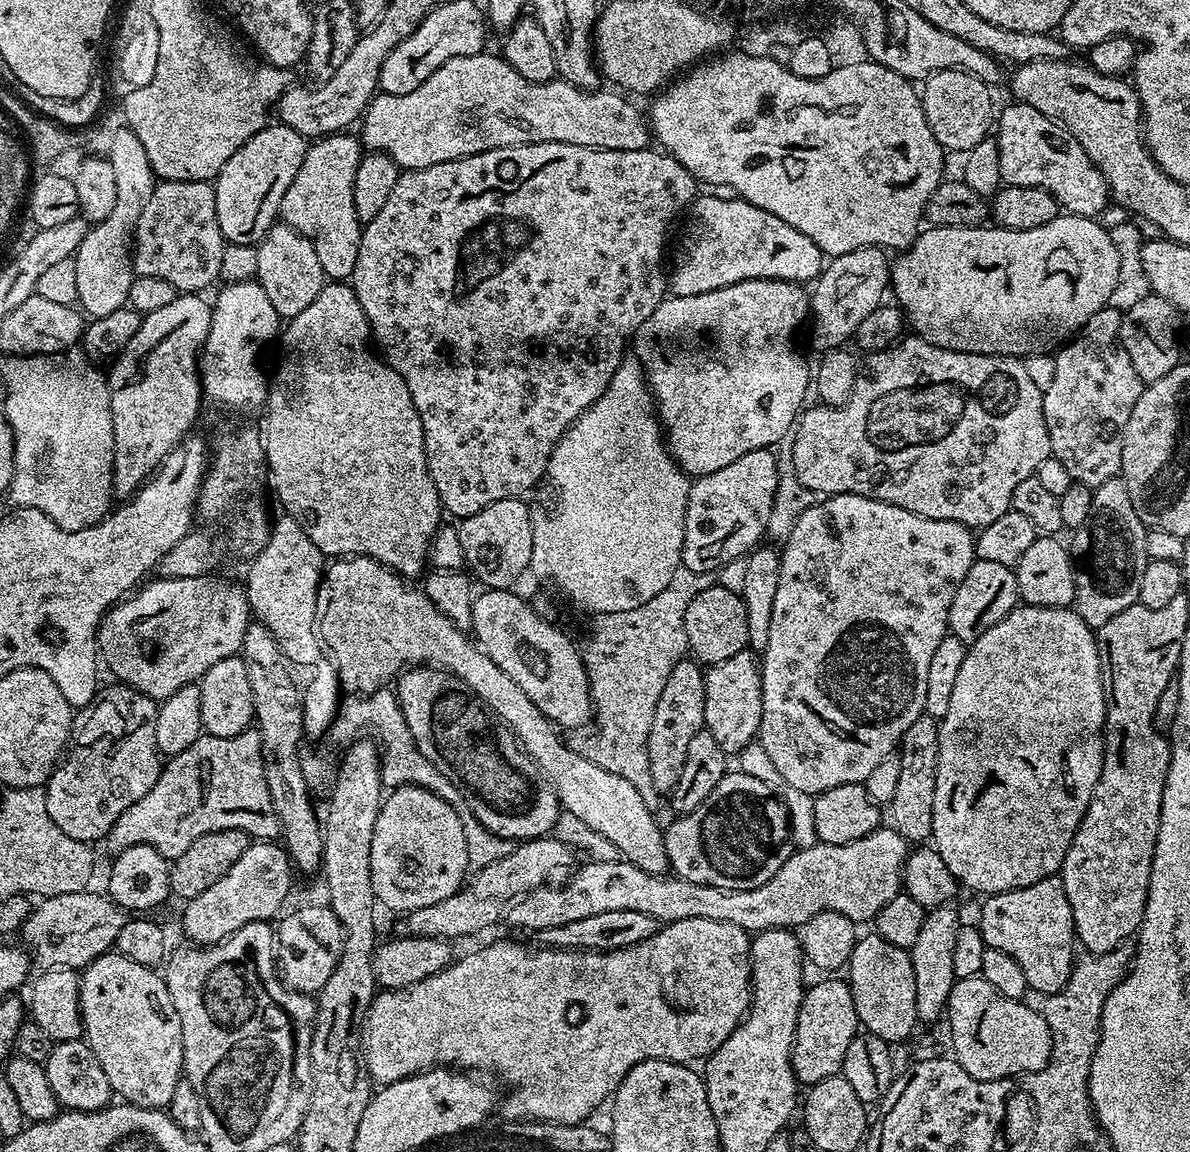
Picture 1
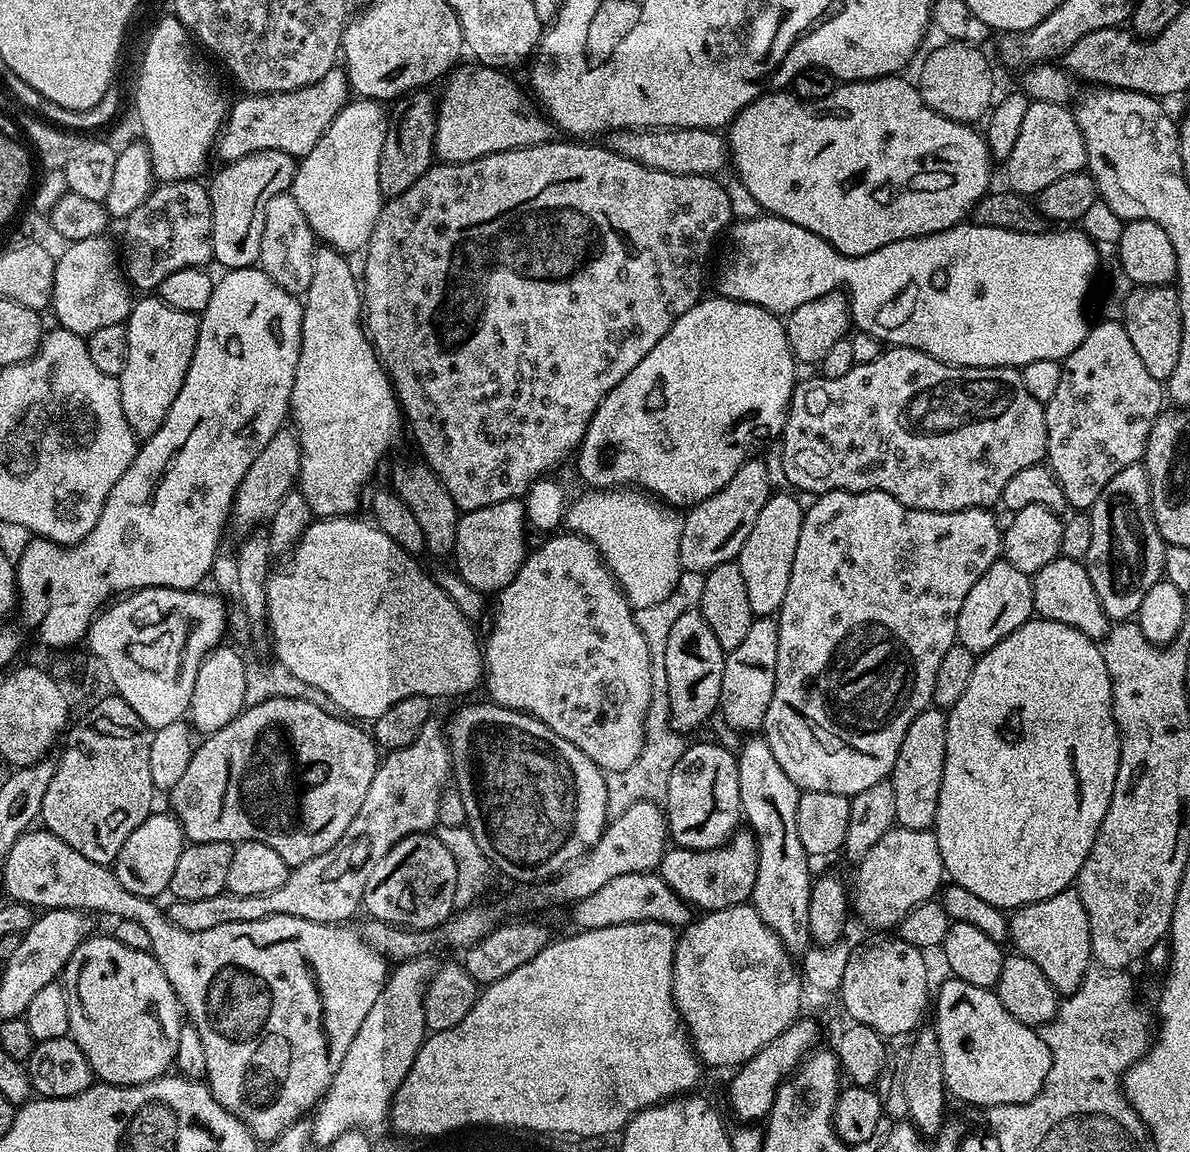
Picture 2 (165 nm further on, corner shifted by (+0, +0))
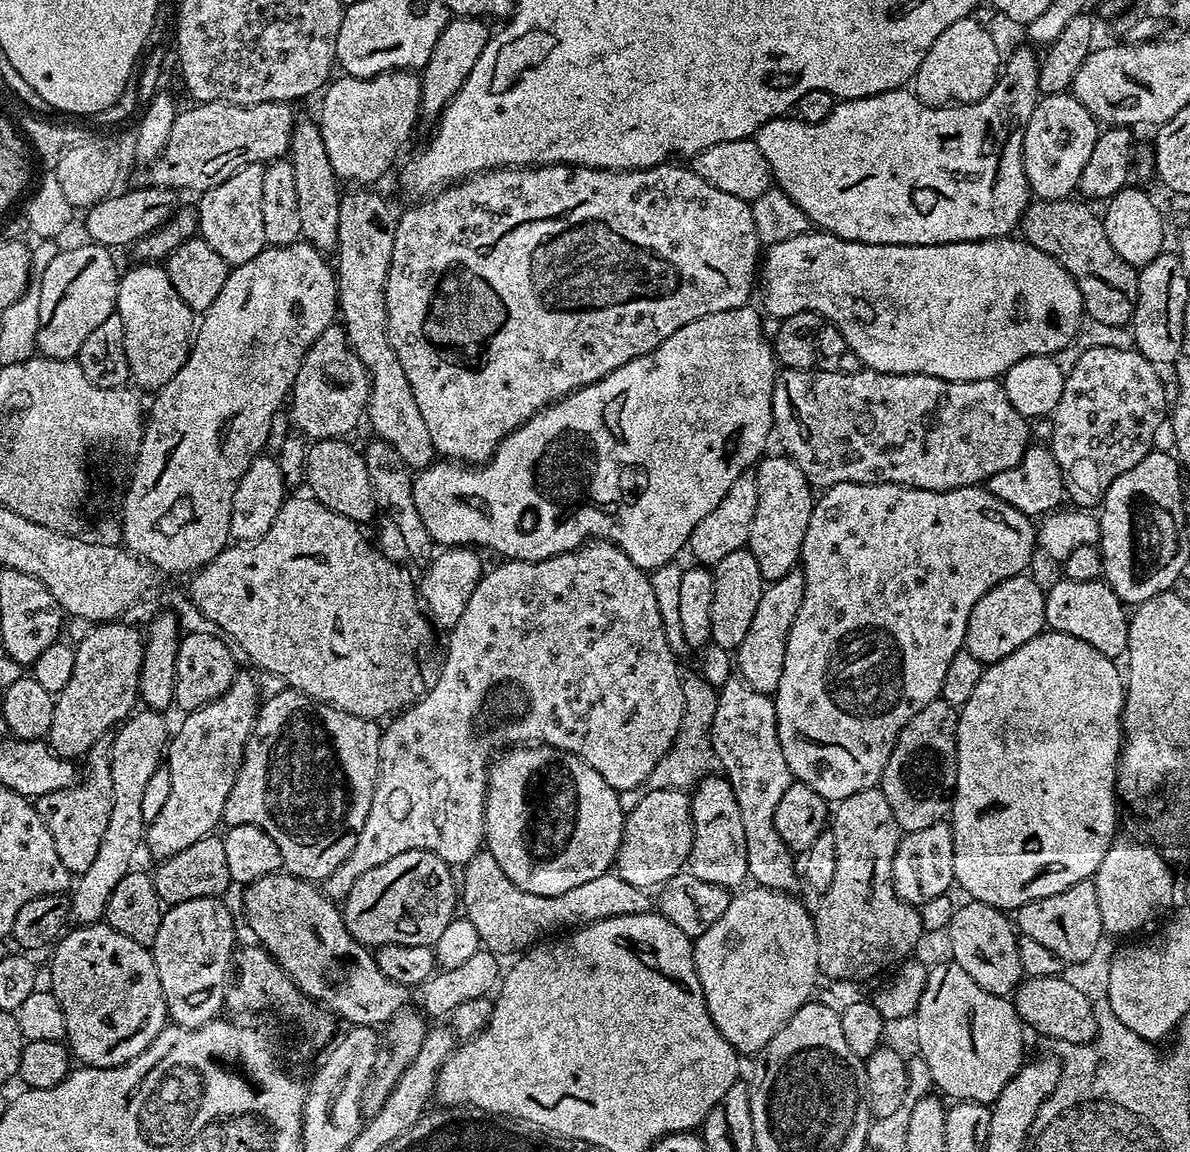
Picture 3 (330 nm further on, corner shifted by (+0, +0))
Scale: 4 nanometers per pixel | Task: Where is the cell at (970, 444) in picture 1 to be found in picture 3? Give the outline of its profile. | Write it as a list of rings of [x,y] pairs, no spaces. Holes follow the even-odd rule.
[[[784,368],[783,370],[777,371],[774,390],[772,391],[772,427],[774,429],[775,439],[780,439],[780,444],[784,447],[781,449],[792,457],[792,461],[800,467],[802,474],[808,479],[813,489],[823,490],[832,488],[836,484],[905,484],[908,488],[921,488],[922,490],[934,490],[935,492],[945,492],[946,490],[954,490],[955,488],[974,488],[983,485],[994,474],[999,474],[1002,470],[1010,470],[1010,466],[1018,466],[1018,462],[1022,462],[1022,454],[1030,446],[1030,440],[1028,440],[1029,421],[1022,414],[1018,414],[1018,410],[1014,410],[1014,406],[1010,406],[1010,398],[1006,398],[1006,390],[999,379],[943,380],[942,378],[934,378],[926,374],[886,374],[885,372],[874,372],[871,370],[862,370],[858,374],[842,374],[835,370],[829,370],[829,372],[816,371],[805,370],[803,368]]]

